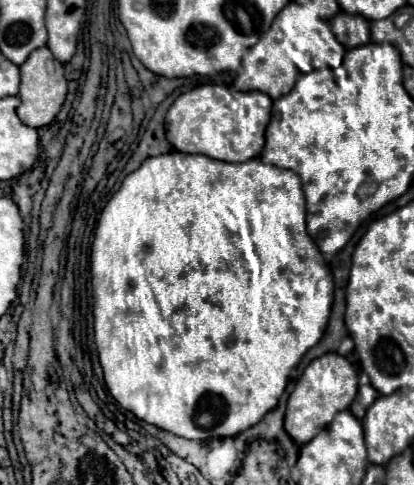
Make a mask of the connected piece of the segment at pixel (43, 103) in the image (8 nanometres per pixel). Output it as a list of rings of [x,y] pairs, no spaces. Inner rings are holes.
[[[44,46],[44,48],[38,48],[30,54],[30,58],[20,66],[20,100],[22,104],[18,106],[18,118],[26,124],[26,126],[32,126],[32,128],[40,128],[40,126],[46,126],[50,124],[56,114],[60,112],[62,104],[64,104],[64,98],[66,98],[66,78],[64,78],[64,66],[52,56],[52,52]]]

